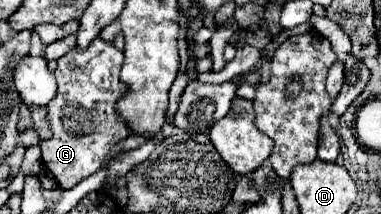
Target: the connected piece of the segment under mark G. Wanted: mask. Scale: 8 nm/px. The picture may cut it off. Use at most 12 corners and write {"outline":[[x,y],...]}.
{"outline":[[97,36],[57,60],[39,146],[63,190],[131,136],[119,48]]}

